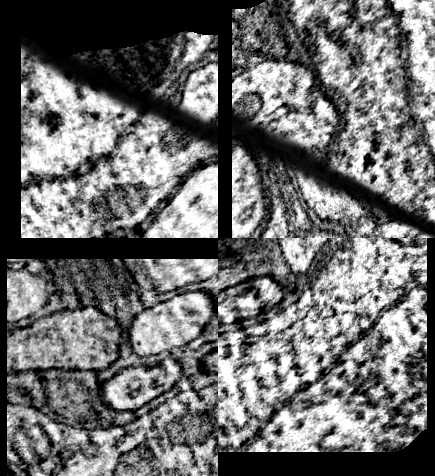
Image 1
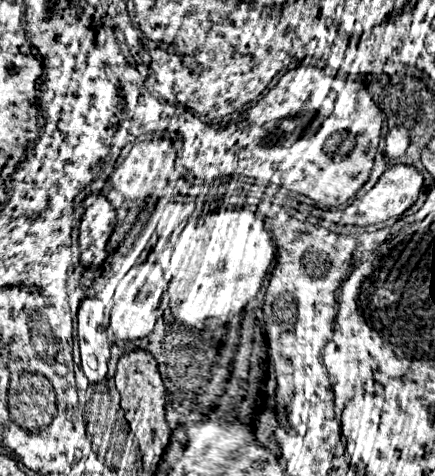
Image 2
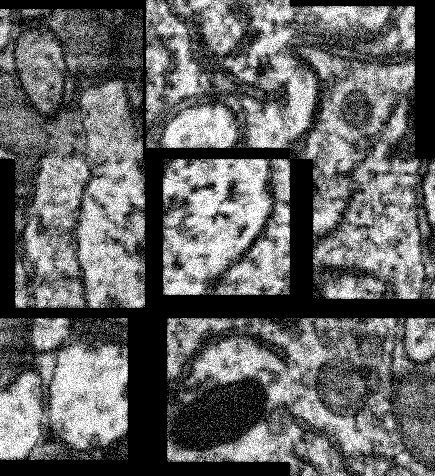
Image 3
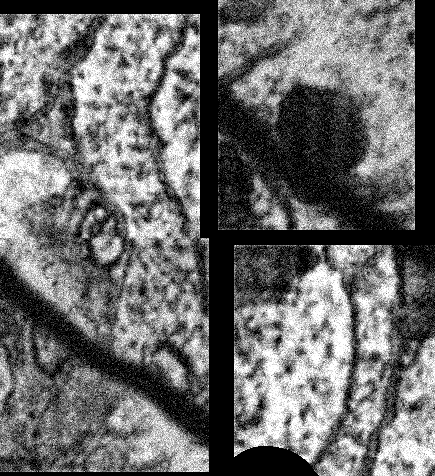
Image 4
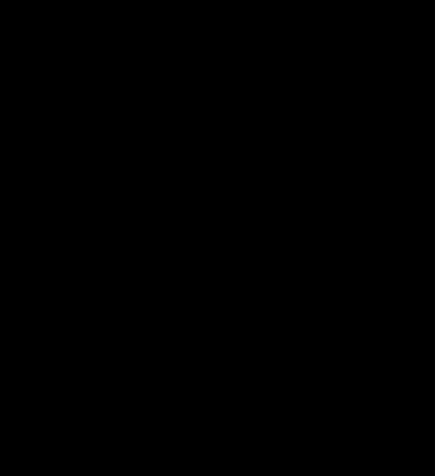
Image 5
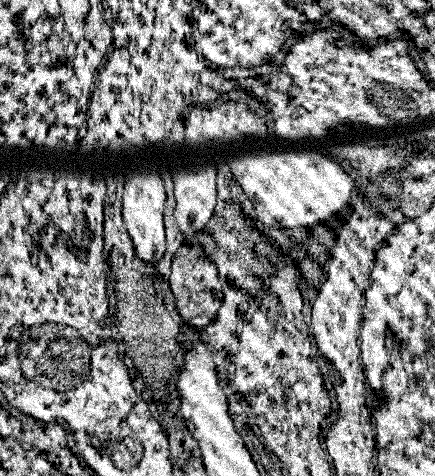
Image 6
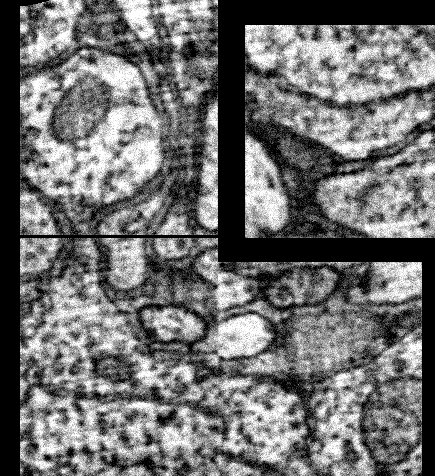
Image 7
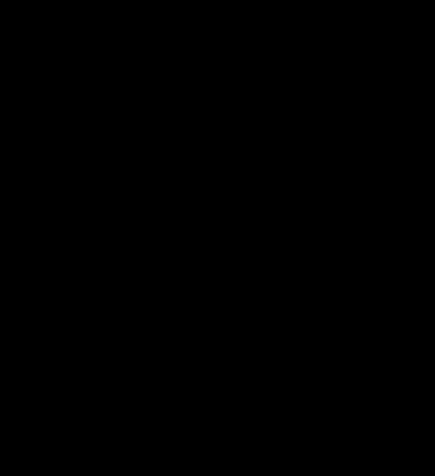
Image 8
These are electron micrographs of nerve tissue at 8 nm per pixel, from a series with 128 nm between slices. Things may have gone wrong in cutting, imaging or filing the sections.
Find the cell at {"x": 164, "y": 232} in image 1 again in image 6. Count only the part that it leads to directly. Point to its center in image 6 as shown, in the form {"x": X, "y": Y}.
{"x": 285, "y": 182}

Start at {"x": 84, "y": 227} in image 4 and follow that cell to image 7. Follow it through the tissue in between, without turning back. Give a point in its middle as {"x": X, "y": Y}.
{"x": 164, "y": 322}

